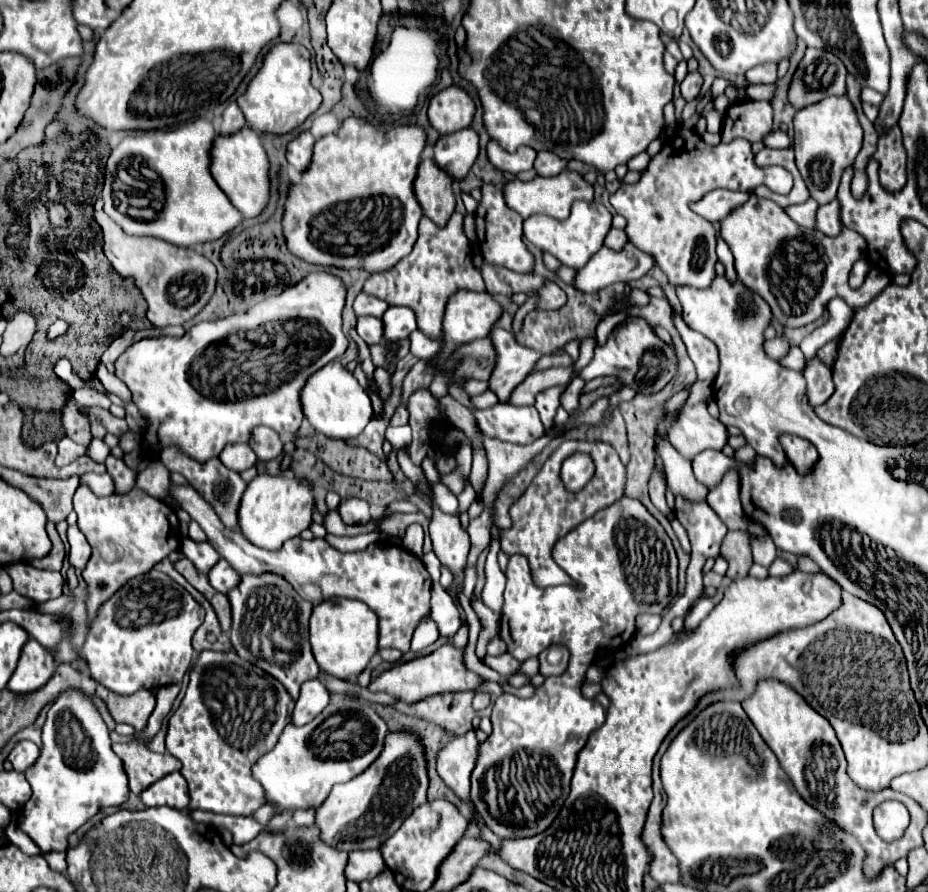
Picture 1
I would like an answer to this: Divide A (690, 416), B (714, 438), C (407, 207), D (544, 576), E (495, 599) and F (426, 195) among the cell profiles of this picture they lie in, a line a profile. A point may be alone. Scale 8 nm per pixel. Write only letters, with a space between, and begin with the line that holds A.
A B
C
D
E
F

